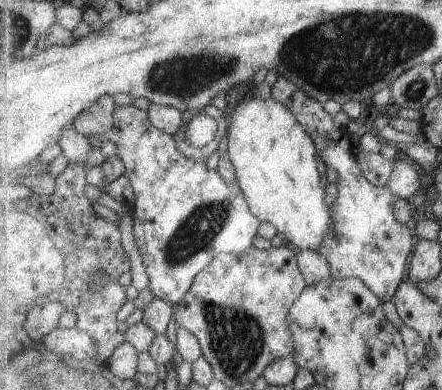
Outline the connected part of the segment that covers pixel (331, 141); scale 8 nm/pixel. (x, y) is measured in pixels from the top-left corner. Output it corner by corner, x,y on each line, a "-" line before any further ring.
280,74
278,76
279,79
271,88
272,97
276,101
283,103
284,107
294,113
295,118
302,124
302,127
305,127
306,131
310,133
318,153
322,156
322,161
327,166
333,167
338,173
338,197
331,205
336,223
332,226
324,245
318,250
318,253
321,253
329,261
332,275
337,280
344,278
361,279
381,299
383,304
391,302
400,291
402,284
407,281
407,273
410,273
409,259
412,259
413,249
415,249
415,243
417,243
413,231
407,225
399,223
395,219
395,215
393,215
395,213
393,211
393,203
399,197
395,196
391,189
387,187
377,188
366,179
358,163
357,155
353,155
353,143
351,141
341,141
343,137
347,137
343,133
345,129
337,129
335,127
333,117
323,109
323,103
306,95
289,79

